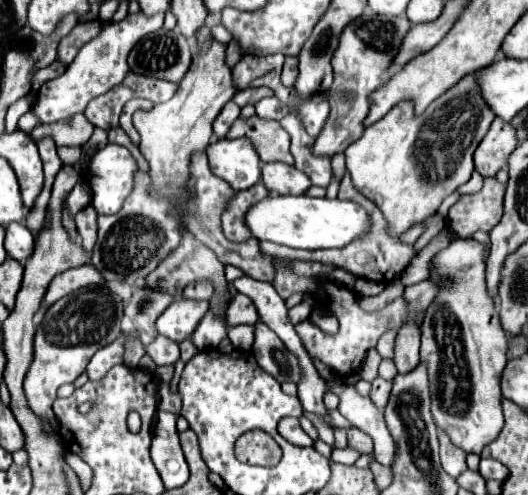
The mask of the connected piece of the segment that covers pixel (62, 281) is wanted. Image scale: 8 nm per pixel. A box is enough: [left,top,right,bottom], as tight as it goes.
[44,264,104,306]

